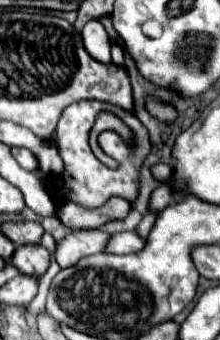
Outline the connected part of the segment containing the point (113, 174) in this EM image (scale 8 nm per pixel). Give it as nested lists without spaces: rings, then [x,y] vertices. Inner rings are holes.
[[[82,100],[70,104],[64,108],[64,112],[62,112],[62,116],[58,120],[58,126],[56,126],[56,146],[60,150],[60,158],[64,162],[64,170],[62,170],[62,174],[46,176],[43,184],[46,190],[49,186],[60,185],[60,195],[55,196],[59,202],[74,202],[74,204],[84,206],[84,208],[100,208],[114,194],[126,198],[128,202],[134,202],[138,198],[140,168],[142,168],[145,158],[150,154],[150,146],[152,144],[150,144],[146,126],[132,112],[128,112],[128,110],[120,108],[120,106],[98,100]],[[102,110],[110,110],[114,114],[118,114],[134,134],[135,144],[133,148],[129,149],[128,145],[122,139],[120,140],[120,144],[123,147],[123,164],[120,164],[117,169],[110,169],[108,166],[104,166],[92,154],[90,144],[88,144],[90,128],[94,126],[96,117]],[[131,122],[138,122],[140,126],[132,128]]]

